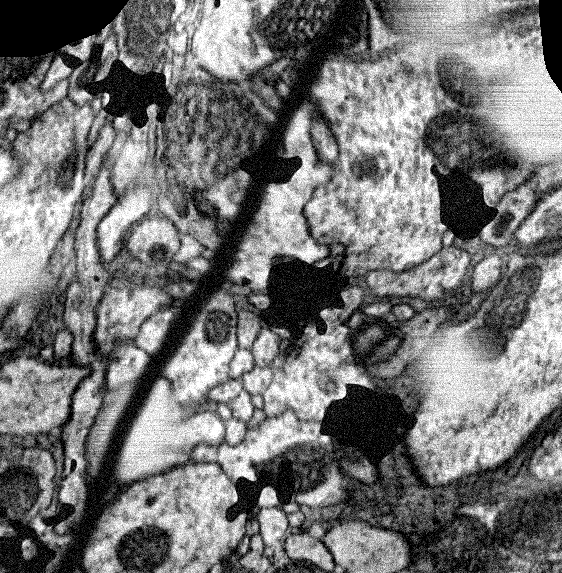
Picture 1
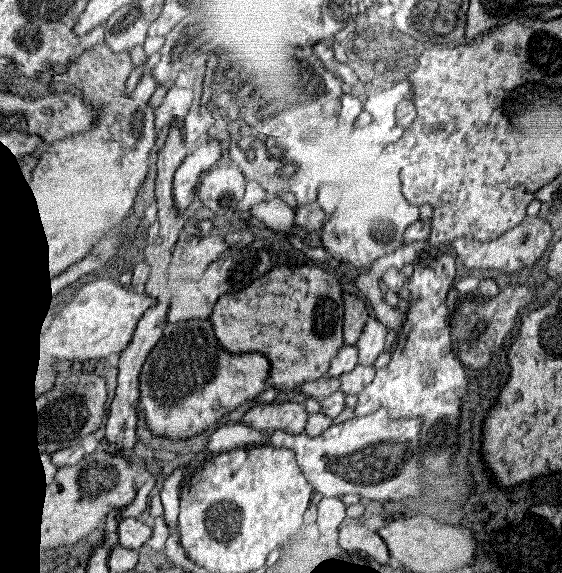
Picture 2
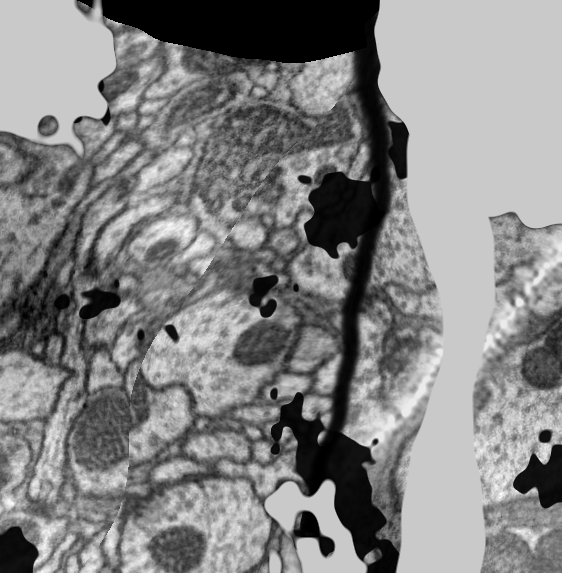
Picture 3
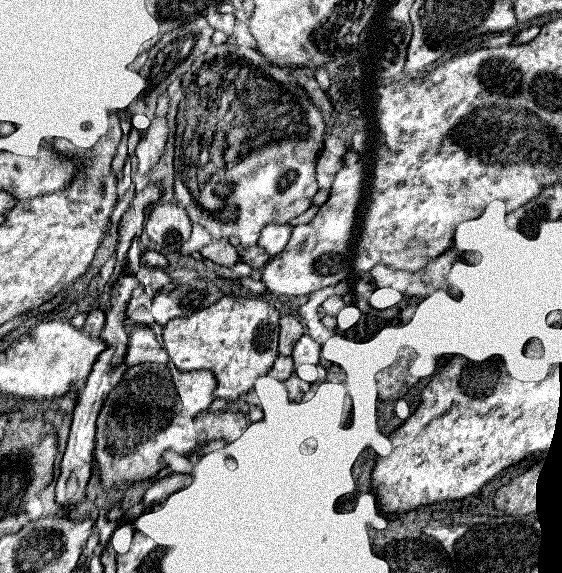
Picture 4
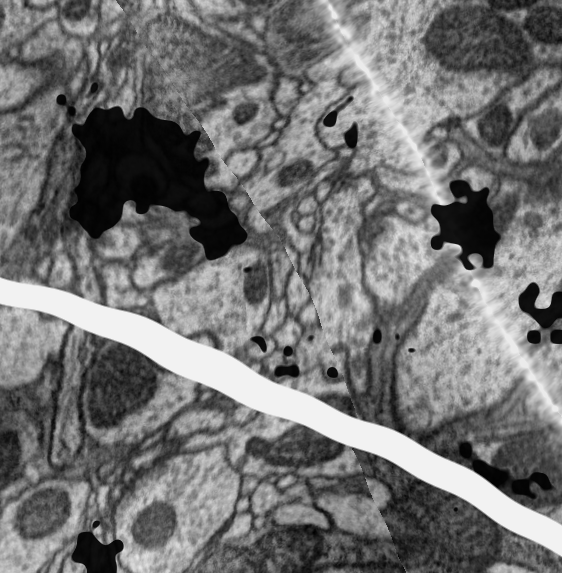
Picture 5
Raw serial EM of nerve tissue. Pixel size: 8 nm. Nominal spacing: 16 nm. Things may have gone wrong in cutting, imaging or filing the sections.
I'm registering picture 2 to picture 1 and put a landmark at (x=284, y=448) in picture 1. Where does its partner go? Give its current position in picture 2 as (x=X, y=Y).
(x=362, y=445)

